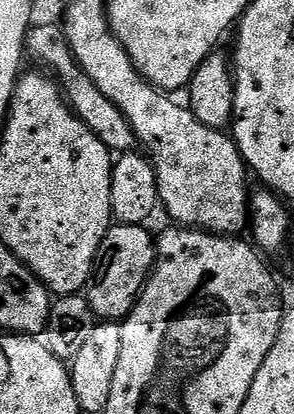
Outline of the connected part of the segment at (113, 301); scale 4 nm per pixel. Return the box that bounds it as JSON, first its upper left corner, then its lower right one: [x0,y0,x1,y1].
[83,224,157,322]

